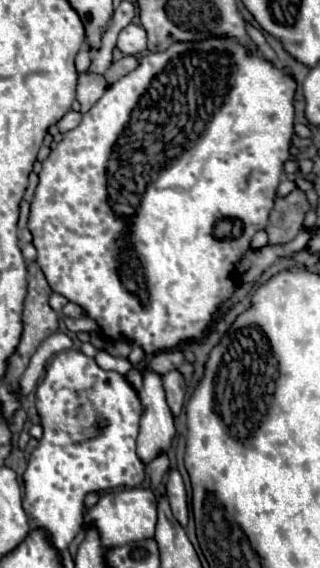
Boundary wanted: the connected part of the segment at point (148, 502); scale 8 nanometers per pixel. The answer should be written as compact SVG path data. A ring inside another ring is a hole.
M160 454L148 466L147 470L151 475L152 486L150 488L123 488L105 492L99 498L99 502L85 510L85 526L95 524L101 532L101 542L105 548L123 546L135 540L145 540L155 536L155 524L157 524L157 498L155 490L160 485L162 478L169 471L169 458L167 454Z

